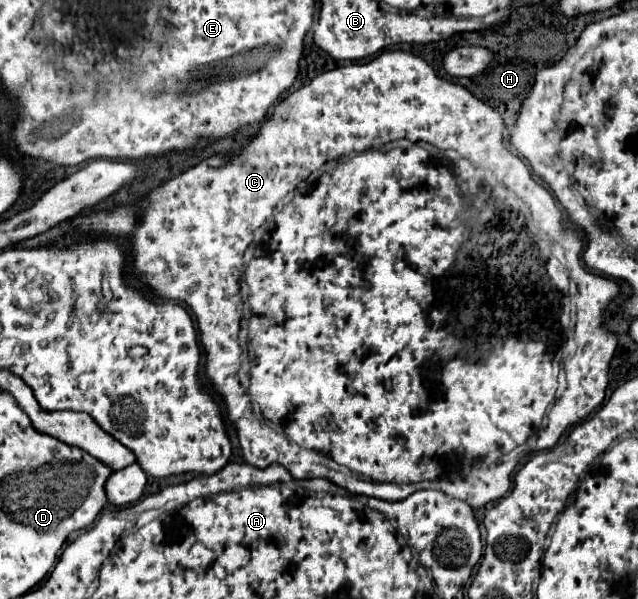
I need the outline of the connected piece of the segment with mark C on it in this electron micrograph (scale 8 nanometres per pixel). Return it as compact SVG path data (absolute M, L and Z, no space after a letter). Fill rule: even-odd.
M383 51L371 63L337 67L333 71L315 77L307 87L291 93L285 101L281 101L275 107L273 117L263 123L259 135L249 145L245 145L239 155L233 157L215 155L211 159L205 159L193 169L149 191L139 203L119 205L111 211L77 215L71 219L71 225L81 233L95 233L95 237L127 239L131 243L131 255L133 255L133 277L139 283L151 287L161 299L183 303L193 311L199 323L201 345L205 349L205 379L215 391L221 393L225 401L227 417L237 427L237 437L241 443L241 453L245 463L261 469L269 467L271 463L279 463L295 479L323 477L335 483L337 487L347 489L349 493L355 495L361 493L379 499L391 497L391 501L403 499L409 493L419 489L437 489L437 491L441 489L445 495L465 501L473 509L477 509L491 501L501 499L507 493L509 477L515 465L519 463L519 457L511 455L509 459L505 459L505 463L499 463L499 459L511 453L515 447L523 445L529 437L533 437L544 420L547 419L545 429L541 427L541 435L537 435L539 451L551 449L567 427L581 423L603 403L605 387L609 383L609 363L617 349L617 335L607 329L605 315L609 305L621 293L619 285L613 279L593 275L581 263L583 234L581 233L580 237L575 227L565 223L561 209L557 207L551 191L547 191L531 177L530 168L525 165L521 157L513 155L505 147L503 137L505 137L505 123L499 111L495 111L493 107L477 99L467 87L447 81L425 59L413 53ZM397 139L409 139L413 145L405 149L395 147L391 151L379 149L383 143L397 141ZM415 141L429 141L441 147L441 149L435 147L435 151L453 150L457 159L456 156L455 161L451 161L445 155L437 155L437 157L429 155L427 153L429 147L425 147L425 151L417 151ZM289 193L293 193L289 203L285 203L281 211L273 215L269 235L265 237L265 253L263 256L251 259L245 269L243 253L253 239L253 231L265 223L265 219L273 213L275 205ZM243 271L245 271L245 283L249 285L247 301L253 313L249 319L249 343L247 343L249 387L243 387L237 375L241 369L241 359L239 359L241 347L237 341L237 331L240 330L243 308L239 286ZM531 333L566 333L567 340L563 343L563 335L535 335L539 339L531 339Z

